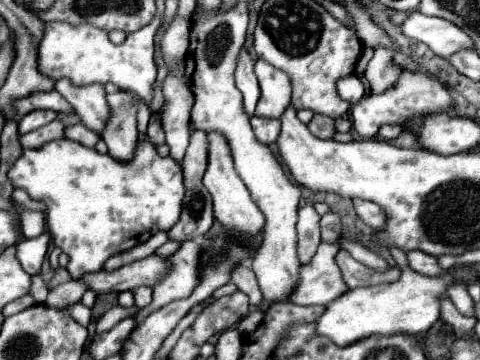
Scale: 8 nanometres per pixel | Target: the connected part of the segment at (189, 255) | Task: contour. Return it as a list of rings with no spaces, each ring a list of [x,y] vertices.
[[[184,240],[180,244],[180,248],[168,256],[168,262],[172,264],[172,268],[168,270],[168,276],[164,276],[164,280],[160,280],[160,284],[154,284],[154,294],[152,294],[152,302],[146,308],[140,308],[132,318],[136,320],[136,328],[144,322],[144,318],[158,310],[160,306],[172,302],[172,300],[180,300],[186,298],[188,292],[194,290],[196,282],[198,282],[198,256],[200,256],[202,248],[198,246],[198,242],[194,240]]]

